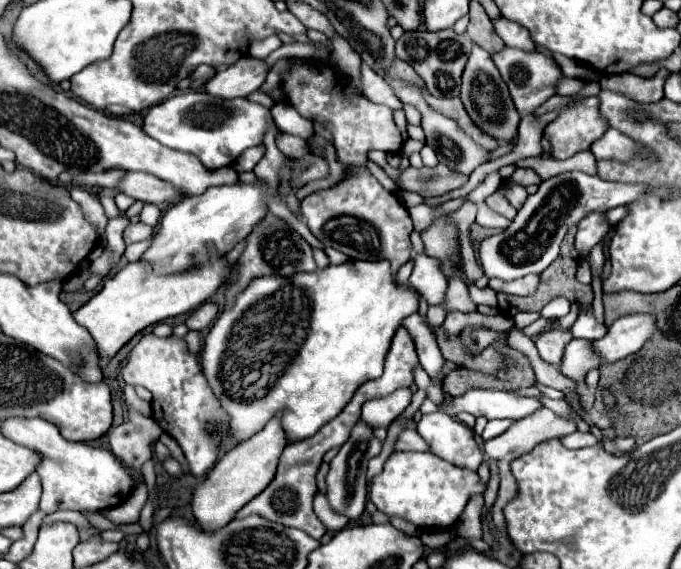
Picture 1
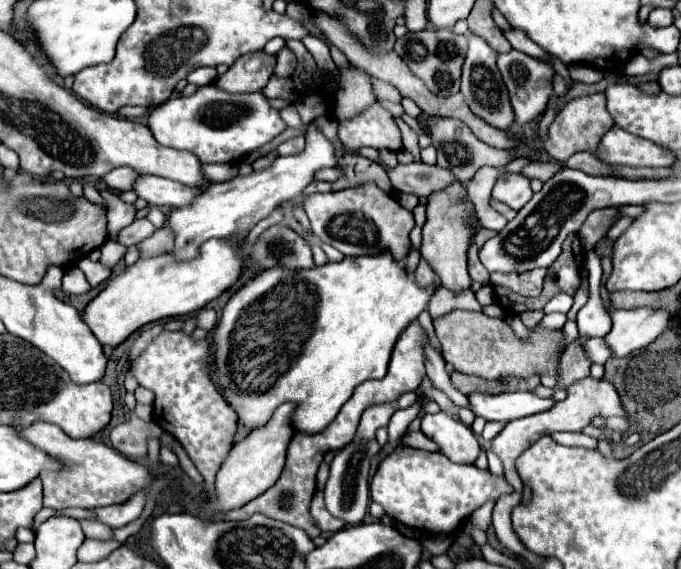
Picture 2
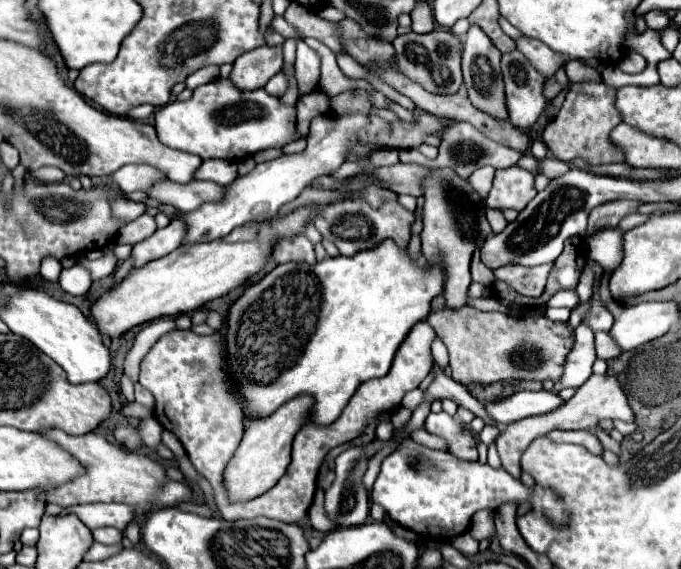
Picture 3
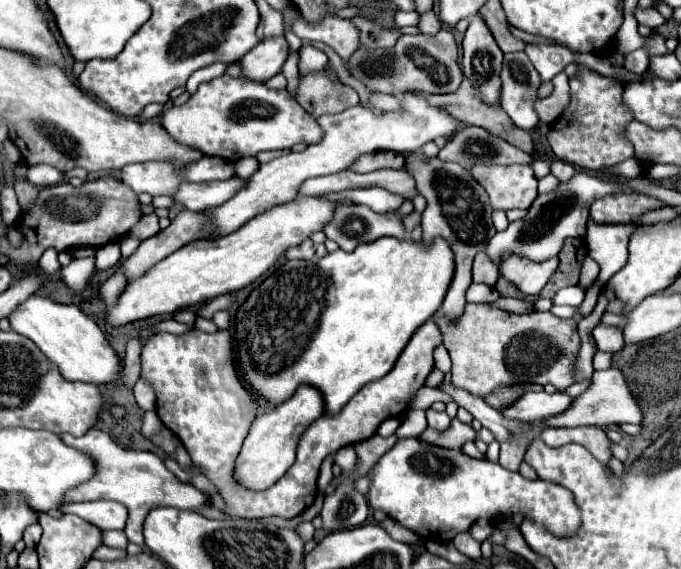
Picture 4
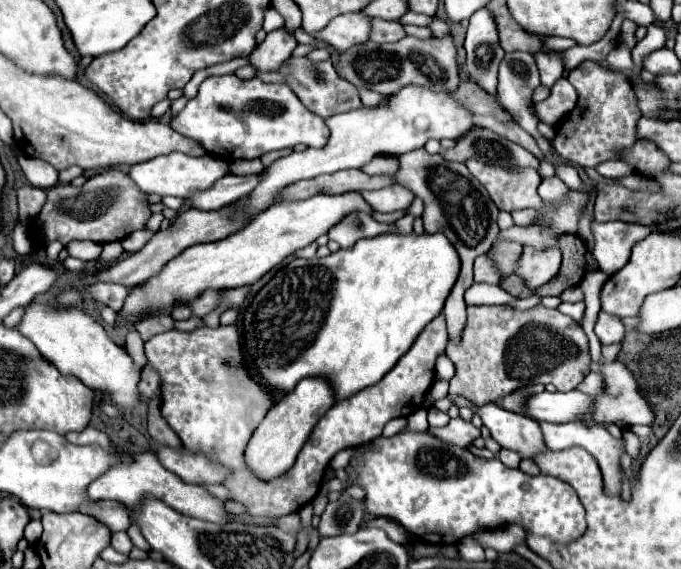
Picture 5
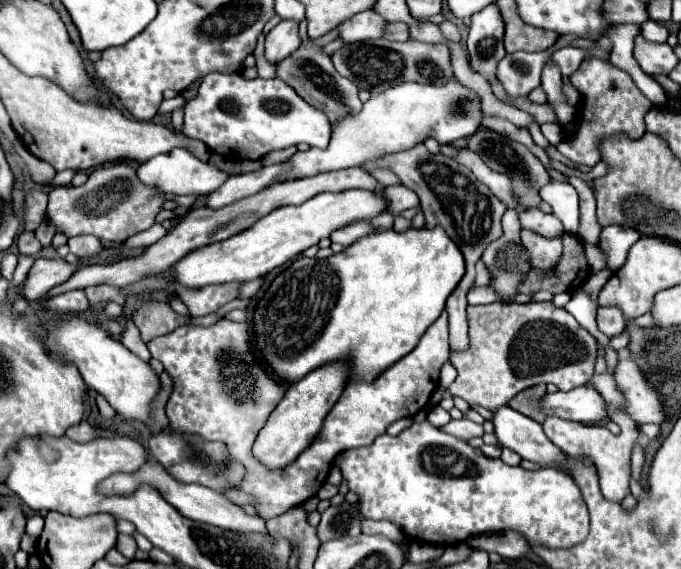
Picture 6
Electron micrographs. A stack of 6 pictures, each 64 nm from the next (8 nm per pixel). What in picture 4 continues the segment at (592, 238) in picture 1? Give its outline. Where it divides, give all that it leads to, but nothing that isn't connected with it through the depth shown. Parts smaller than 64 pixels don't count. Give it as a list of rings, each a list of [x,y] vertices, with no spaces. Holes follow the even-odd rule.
[[[612,194],[604,200],[596,200],[590,208],[590,216],[598,224],[616,224],[616,222],[634,222],[650,210],[662,208],[664,202],[646,194]]]

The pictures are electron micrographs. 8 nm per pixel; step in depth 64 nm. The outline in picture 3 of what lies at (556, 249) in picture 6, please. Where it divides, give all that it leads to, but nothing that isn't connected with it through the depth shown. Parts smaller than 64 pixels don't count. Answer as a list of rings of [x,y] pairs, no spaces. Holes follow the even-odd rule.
[[[508,264],[504,268],[494,270],[494,274],[498,280],[510,284],[516,292],[538,298],[546,286],[546,278],[550,270],[552,264],[542,264],[536,268],[520,268],[520,264]]]

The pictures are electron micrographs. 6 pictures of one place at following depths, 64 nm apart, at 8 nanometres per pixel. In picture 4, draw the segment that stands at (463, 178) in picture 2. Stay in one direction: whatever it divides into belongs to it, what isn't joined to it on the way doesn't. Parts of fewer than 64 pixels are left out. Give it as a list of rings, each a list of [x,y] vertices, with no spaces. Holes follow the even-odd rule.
[[[464,126],[460,132],[456,132],[448,144],[438,154],[440,160],[458,162],[466,170],[472,166],[472,162],[482,164],[532,164],[534,156],[522,152],[520,148],[508,144],[506,140],[500,140],[498,136],[492,136],[484,128],[478,126]]]

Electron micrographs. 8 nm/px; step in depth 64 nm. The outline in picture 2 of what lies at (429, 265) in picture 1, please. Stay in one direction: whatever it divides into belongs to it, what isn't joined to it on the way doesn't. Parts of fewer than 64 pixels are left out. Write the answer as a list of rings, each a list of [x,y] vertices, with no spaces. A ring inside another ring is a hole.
[[[420,260],[420,264],[418,264],[418,268],[416,268],[416,282],[422,286],[422,284],[432,284],[432,282],[436,282],[436,284],[440,284],[440,280],[438,280],[438,276],[432,272],[432,268],[428,266],[428,262],[426,260]]]

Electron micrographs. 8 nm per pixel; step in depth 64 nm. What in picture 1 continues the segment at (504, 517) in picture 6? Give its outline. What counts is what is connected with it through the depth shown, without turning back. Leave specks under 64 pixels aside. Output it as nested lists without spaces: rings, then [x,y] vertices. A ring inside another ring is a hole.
[[[392,452],[384,470],[370,482],[370,500],[388,516],[400,516],[418,528],[452,528],[464,512],[468,500],[484,494],[486,484],[478,472],[456,468],[430,452]]]

